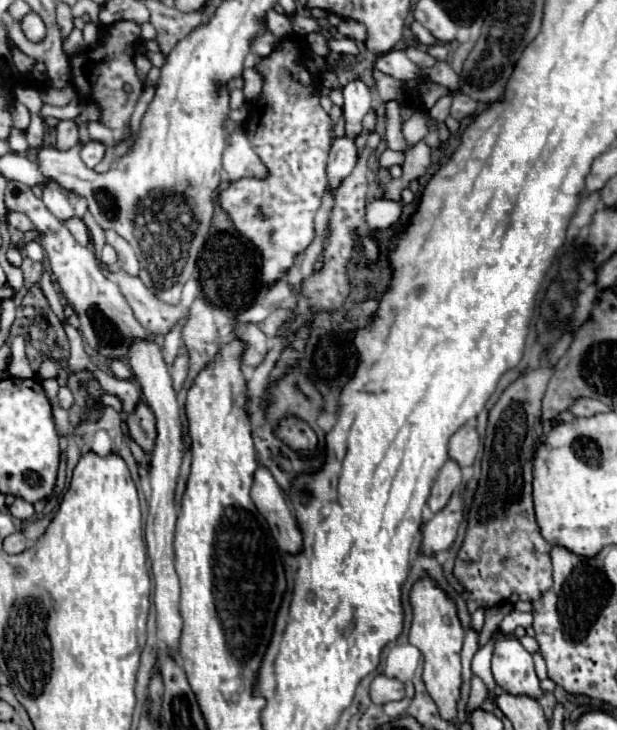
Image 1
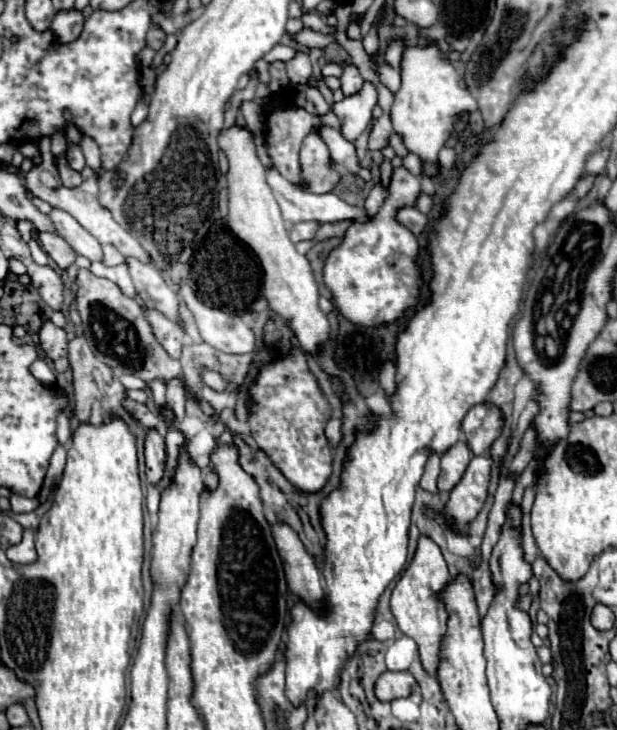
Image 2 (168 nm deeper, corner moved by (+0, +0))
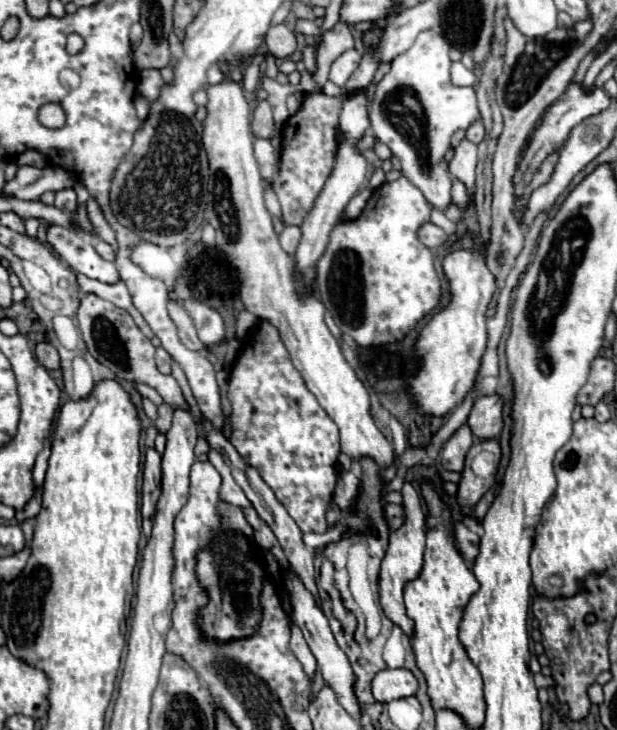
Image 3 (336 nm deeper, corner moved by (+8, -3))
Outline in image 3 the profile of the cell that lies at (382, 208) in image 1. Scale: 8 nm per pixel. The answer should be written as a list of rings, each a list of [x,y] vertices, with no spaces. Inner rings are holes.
[[[429,222],[419,230],[419,240],[423,240],[423,244],[429,246],[429,248],[437,248],[437,246],[445,244],[449,240],[449,236],[439,226]]]

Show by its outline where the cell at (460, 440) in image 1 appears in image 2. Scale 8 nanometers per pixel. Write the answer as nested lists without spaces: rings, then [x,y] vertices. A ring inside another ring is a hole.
[[[483,403],[483,405],[475,405],[475,409],[469,409],[467,417],[461,423],[465,441],[473,455],[485,455],[489,451],[491,443],[497,439],[499,429],[503,425],[501,411],[487,403]]]

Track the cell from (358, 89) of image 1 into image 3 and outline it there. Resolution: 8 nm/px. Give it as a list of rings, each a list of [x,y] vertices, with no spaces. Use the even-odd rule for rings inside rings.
[[[347,50],[343,52],[331,66],[331,72],[329,72],[329,80],[337,86],[345,86],[345,82],[349,80],[351,72],[355,72],[355,68],[359,66],[359,60],[361,60],[361,54],[357,50]]]

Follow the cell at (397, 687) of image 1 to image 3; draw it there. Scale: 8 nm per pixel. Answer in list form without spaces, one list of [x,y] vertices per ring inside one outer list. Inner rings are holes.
[[[387,668],[373,678],[373,696],[379,702],[391,702],[397,698],[413,696],[417,688],[419,682],[413,676],[413,672],[407,668],[397,668],[397,670]]]

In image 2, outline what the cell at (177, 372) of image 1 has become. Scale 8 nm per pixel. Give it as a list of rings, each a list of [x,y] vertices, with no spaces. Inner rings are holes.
[[[177,377],[167,383],[167,405],[171,405],[177,421],[181,421],[185,415],[185,385]]]

